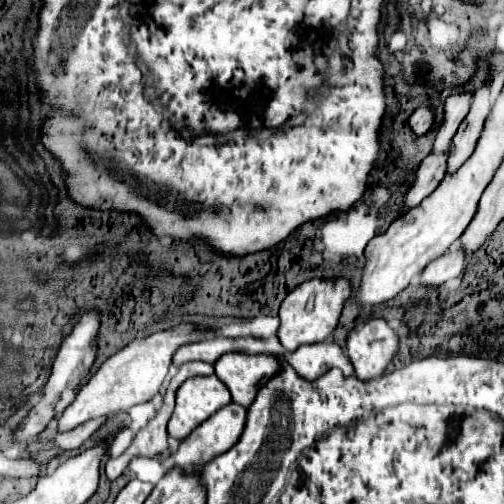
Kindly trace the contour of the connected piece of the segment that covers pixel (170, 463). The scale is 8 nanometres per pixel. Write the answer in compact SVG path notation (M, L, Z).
M232 402L224 408L220 408L206 422L202 422L186 440L182 440L180 448L176 452L170 452L170 458L164 458L166 468L180 466L186 474L196 472L196 468L206 464L206 460L212 460L214 456L218 456L218 454L226 452L228 448L232 448L232 444L238 442L238 436L242 434L244 424L246 424L246 408L244 406L238 406L238 404Z

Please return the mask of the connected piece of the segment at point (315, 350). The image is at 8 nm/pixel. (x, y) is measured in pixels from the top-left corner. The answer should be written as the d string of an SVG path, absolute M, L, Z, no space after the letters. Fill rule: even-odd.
M336 342L300 346L294 352L286 354L284 358L306 380L314 380L314 378L326 374L330 368L340 368L344 372L344 376L354 374L354 368L352 368L348 356Z

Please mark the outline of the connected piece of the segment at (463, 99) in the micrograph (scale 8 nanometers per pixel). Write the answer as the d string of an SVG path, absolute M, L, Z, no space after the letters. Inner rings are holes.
M466 86L452 90L452 94L446 98L444 120L440 124L440 130L438 130L438 136L434 142L434 152L444 152L448 148L460 122L466 118L468 110L470 110L470 100L472 100L472 92L468 92Z

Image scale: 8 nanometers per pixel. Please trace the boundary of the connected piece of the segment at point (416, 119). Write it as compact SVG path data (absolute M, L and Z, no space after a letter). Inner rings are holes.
M418 108L412 116L410 116L410 126L412 126L412 130L418 134L418 136L422 136L422 134L426 134L430 128L432 128L432 124L434 124L434 112L430 110L430 108Z

